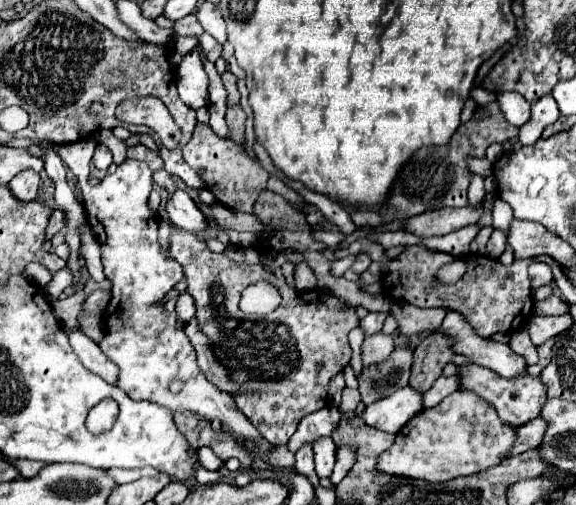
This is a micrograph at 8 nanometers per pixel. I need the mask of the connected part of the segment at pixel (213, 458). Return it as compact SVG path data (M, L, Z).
M207 447L199 449L199 451L197 451L197 455L199 455L199 461L201 461L201 465L203 465L203 467L207 467L207 469L211 469L211 471L217 471L217 469L219 469L221 459L219 459L215 453L211 453Z

